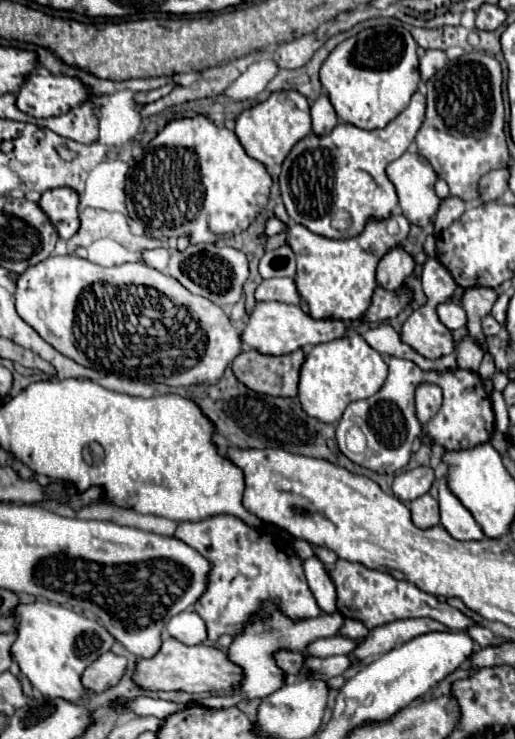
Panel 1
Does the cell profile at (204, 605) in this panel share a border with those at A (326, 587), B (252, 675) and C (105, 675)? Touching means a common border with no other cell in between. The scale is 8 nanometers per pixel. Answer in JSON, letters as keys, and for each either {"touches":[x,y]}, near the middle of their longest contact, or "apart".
{"A":{"touches":[309,588]},"B":{"touches":[279,612]},"C":"apart"}

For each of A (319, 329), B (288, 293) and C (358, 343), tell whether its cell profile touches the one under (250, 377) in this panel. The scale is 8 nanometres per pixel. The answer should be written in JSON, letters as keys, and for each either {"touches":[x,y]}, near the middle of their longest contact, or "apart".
{"A":{"touches":[274,354]},"B":"apart","C":{"touches":[299,373]}}

